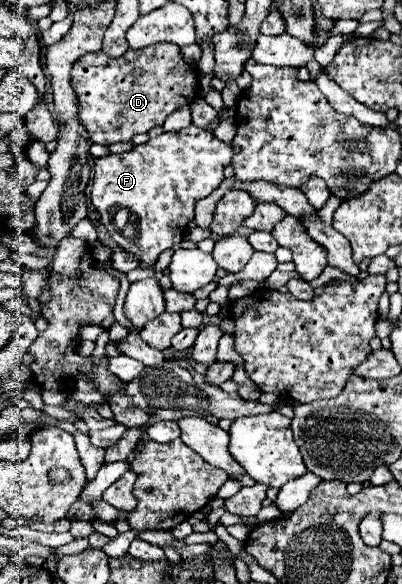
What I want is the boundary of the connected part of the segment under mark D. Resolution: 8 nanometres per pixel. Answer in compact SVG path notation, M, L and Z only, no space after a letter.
M154 44L142 50L130 48L120 58L108 58L104 52L82 56L72 68L72 86L80 100L80 122L88 128L90 140L106 146L162 126L168 114L194 102L198 72L182 58L180 46Z

